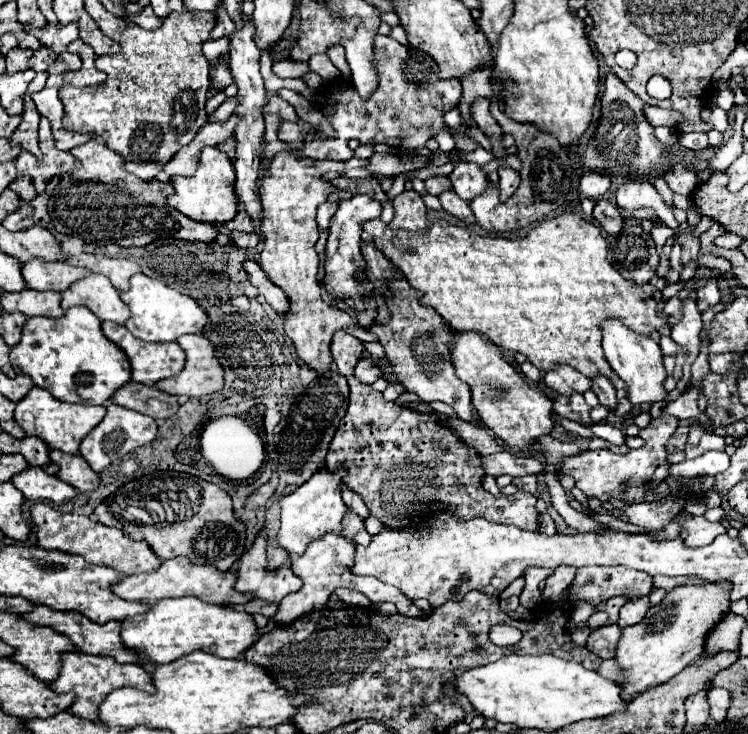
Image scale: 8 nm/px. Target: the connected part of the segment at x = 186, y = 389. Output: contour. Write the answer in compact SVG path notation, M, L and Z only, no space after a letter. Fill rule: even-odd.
M186 334L178 338L186 352L186 366L180 374L160 380L156 386L176 396L206 396L220 392L224 386L224 370L214 354L212 342L202 334Z

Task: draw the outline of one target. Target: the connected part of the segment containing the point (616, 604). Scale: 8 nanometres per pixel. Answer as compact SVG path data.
M616 596L616 598L608 600L608 602L598 604L594 612L606 612L608 614L608 622L606 624L614 624L618 620L618 610L626 604L626 600L628 600L628 596Z

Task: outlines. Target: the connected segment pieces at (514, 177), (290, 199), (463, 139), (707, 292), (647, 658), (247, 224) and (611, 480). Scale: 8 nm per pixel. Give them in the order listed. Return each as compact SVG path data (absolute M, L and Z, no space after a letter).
M500 166L498 168L498 176L500 176L500 184L498 184L498 192L502 202L506 202L520 186L520 174L516 170L512 170L510 166Z
M304 120L296 122L280 122L278 138L288 144L286 152L278 152L270 158L266 170L260 172L258 178L258 196L262 202L262 222L260 234L264 238L260 252L262 272L270 282L280 286L290 300L290 310L282 316L284 330L296 346L298 358L312 368L316 374L324 374L330 370L334 362L330 358L330 344L338 330L346 330L348 334L360 338L362 342L376 338L374 334L356 328L348 312L334 312L330 304L322 300L322 288L316 280L320 258L314 250L318 242L318 224L316 224L316 208L326 202L326 198L336 192L332 184L322 180L322 172L314 168L314 160L302 158L300 148L308 134L318 134L318 126L312 126Z
M458 134L458 144L456 144L456 150L458 152L474 152L480 144L474 142L468 134Z
M708 278L708 280L704 282L704 286L702 286L702 288L698 288L696 296L698 296L698 304L700 304L700 306L698 306L698 310L700 310L700 312L706 312L708 308L716 306L716 304L720 302L718 282L716 282L714 278Z
M686 582L668 590L662 602L652 606L640 624L622 630L622 638L616 648L616 662L624 670L624 680L630 680L622 686L622 698L630 702L636 694L680 674L688 664L704 654L706 636L728 612L730 590L716 582Z
M240 204L238 206L238 214L236 214L236 218L234 220L230 220L230 222L226 222L226 228L228 230L244 230L244 232L254 232L254 222L252 222L252 218L248 216L248 212L246 212L246 208Z
M672 400L664 402L660 408L660 414L656 418L652 418L652 426L648 426L646 430L640 430L640 438L646 440L644 448L640 450L630 450L628 454L620 456L614 454L610 450L584 450L576 456L568 456L560 460L558 466L558 474L572 474L572 478L576 480L576 486L586 494L586 496L594 496L602 502L606 502L610 496L622 500L622 502L642 502L644 496L644 486L648 484L652 471L661 465L667 458L666 443L670 440L670 436L676 432L680 420L676 416L670 416L664 412L664 408L670 404Z

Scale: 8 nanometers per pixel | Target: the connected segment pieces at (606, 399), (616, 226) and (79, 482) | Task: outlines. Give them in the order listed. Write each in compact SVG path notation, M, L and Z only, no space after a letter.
M598 376L594 378L594 384L592 384L592 392L598 396L598 402L602 406L606 406L610 412L616 410L616 390L614 386L610 384L610 380L606 380L604 376Z
M600 200L594 208L594 218L602 224L608 234L618 234L622 230L622 214L610 200Z
M52 450L50 458L52 458L52 462L56 462L60 466L58 478L68 482L76 490L92 492L100 486L100 476L88 466L88 462L82 456L70 456L70 454Z

